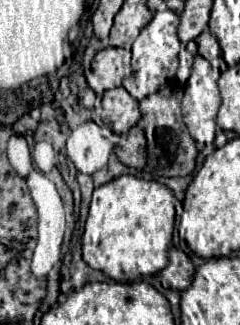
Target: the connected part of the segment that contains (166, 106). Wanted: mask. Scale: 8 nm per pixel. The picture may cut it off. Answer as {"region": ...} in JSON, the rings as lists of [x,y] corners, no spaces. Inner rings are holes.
{"region":[[[165,85],[157,93],[141,99],[139,105],[141,105],[141,121],[127,135],[123,135],[121,145],[115,149],[117,155],[121,157],[121,161],[129,167],[131,167],[131,163],[141,163],[143,169],[147,169],[159,177],[185,177],[185,175],[193,173],[195,159],[197,159],[197,147],[183,123],[181,103],[179,103],[177,95],[173,93],[173,89],[169,85]],[[139,127],[145,137],[143,151],[139,151]]]}

